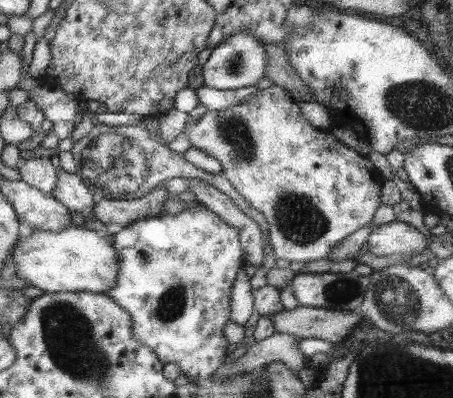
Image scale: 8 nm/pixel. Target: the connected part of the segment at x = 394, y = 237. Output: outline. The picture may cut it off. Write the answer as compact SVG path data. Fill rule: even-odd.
M399 221L372 226L366 245L373 255L419 254L426 247L426 237L419 231Z

